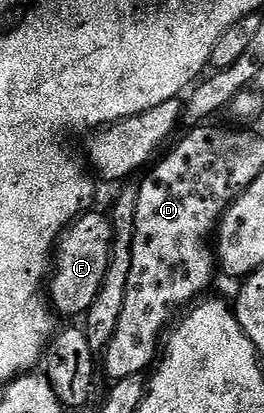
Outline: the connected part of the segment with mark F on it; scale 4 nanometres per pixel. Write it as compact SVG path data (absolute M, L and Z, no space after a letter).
M83 212L76 221L66 227L56 246L52 259L52 273L48 278L48 302L59 315L67 314L70 320L85 315L104 284L104 272L108 272L110 253L114 243L114 229L105 213Z

